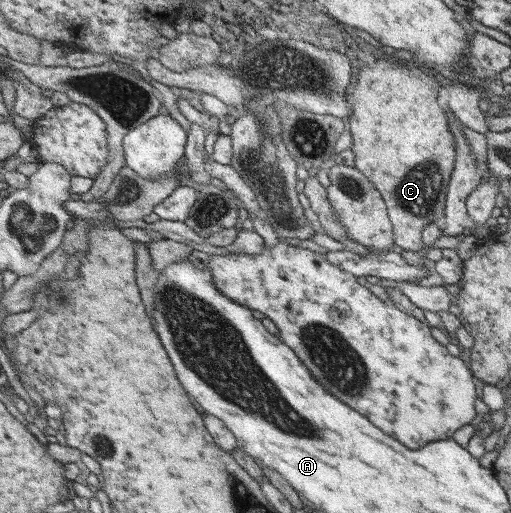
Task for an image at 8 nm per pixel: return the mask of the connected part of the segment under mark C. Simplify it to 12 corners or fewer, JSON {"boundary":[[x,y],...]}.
{"boundary":[[374,60],[349,96],[354,168],[423,248],[454,171],[441,87]]}

